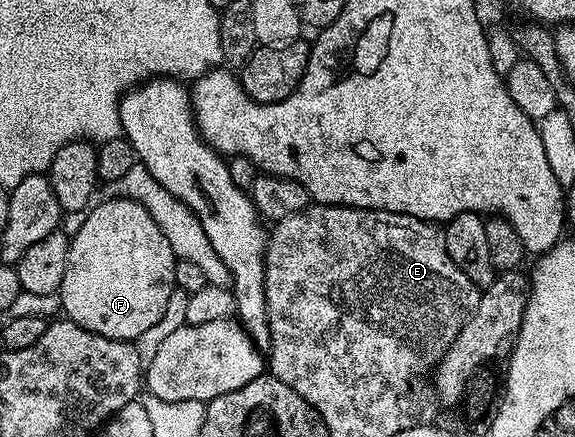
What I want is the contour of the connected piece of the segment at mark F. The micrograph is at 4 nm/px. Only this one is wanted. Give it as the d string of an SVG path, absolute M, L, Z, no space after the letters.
M112 197L100 202L100 205L95 203L87 209L87 218L85 223L81 223L81 231L70 238L69 263L57 301L63 304L67 312L64 314L81 327L109 339L135 343L140 335L165 315L166 304L176 289L177 258L173 247L169 247L169 239L161 235L161 227L153 223L153 215L149 215L141 203L129 197Z

